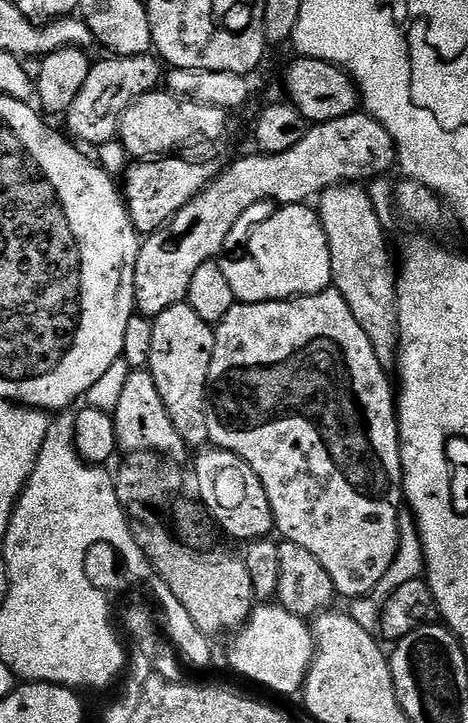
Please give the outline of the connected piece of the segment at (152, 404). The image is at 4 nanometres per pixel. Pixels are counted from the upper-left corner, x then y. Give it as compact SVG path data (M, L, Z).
M147 370L129 371L114 419L116 442L125 453L159 452L165 459L179 465L183 465L184 459L190 455L188 445L182 442L182 434L174 430L174 422L170 422L170 414L166 414L166 406L162 406L162 394L158 394L158 386L154 386L152 373Z

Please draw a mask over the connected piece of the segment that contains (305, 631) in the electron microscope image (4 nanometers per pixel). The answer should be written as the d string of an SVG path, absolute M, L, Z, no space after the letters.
M264 602L253 611L244 627L231 640L228 660L238 675L272 692L281 692L284 696L292 696L295 692L297 695L303 689L312 659L316 657L316 637L312 635L305 617L290 614L279 603Z

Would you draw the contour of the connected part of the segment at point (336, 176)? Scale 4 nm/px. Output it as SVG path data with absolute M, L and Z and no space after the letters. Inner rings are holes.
M363 110L309 127L302 142L290 150L282 150L282 154L255 155L234 161L189 204L182 206L165 227L151 233L141 243L134 270L139 315L154 318L162 314L162 310L170 310L170 306L185 303L198 266L219 257L236 223L263 200L273 200L276 206L303 204L311 201L311 196L312 199L319 197L321 192L336 184L375 181L383 177L380 176L383 172L394 168L398 160L394 142L390 134L386 134L386 126Z

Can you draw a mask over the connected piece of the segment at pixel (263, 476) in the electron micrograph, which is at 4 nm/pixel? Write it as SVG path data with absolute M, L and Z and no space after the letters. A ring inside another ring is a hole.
M335 290L319 292L313 296L298 296L295 300L271 300L261 304L237 304L230 314L215 325L216 341L214 342L214 358L210 362L208 375L208 439L217 448L238 454L254 474L258 474L258 482L262 482L262 490L266 490L266 498L270 498L270 510L274 514L275 531L281 532L284 540L302 546L302 550L310 550L318 562L322 562L322 570L330 574L330 582L334 582L337 593L341 597L355 598L370 594L382 582L382 574L390 570L390 562L394 562L394 554L398 550L398 518L400 509L405 503L404 471L402 470L402 454L400 453L400 424L396 421L396 402L394 384L388 381L389 373L378 362L374 354L374 346L370 346L370 338L366 338L366 330L358 326L358 318L350 314L350 306Z

